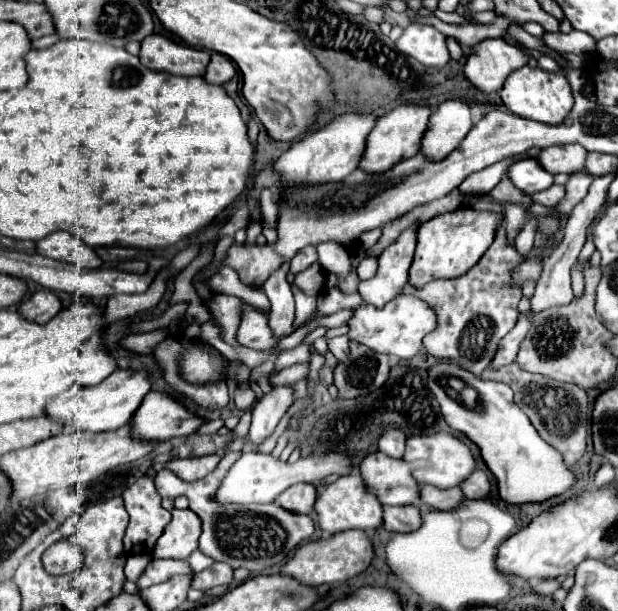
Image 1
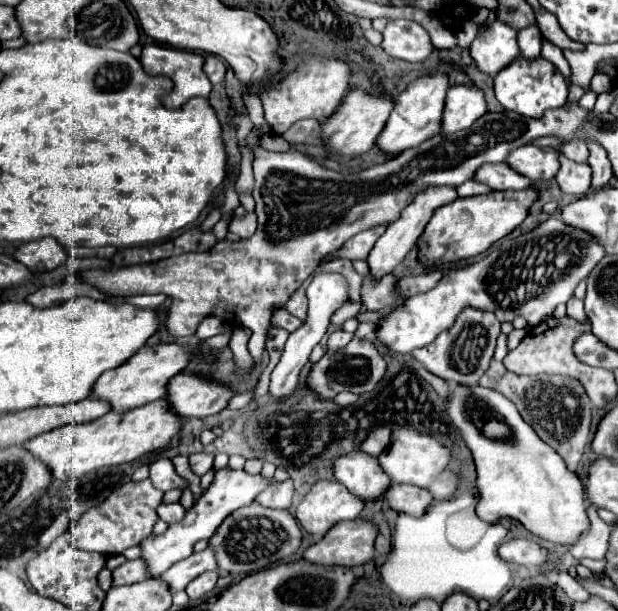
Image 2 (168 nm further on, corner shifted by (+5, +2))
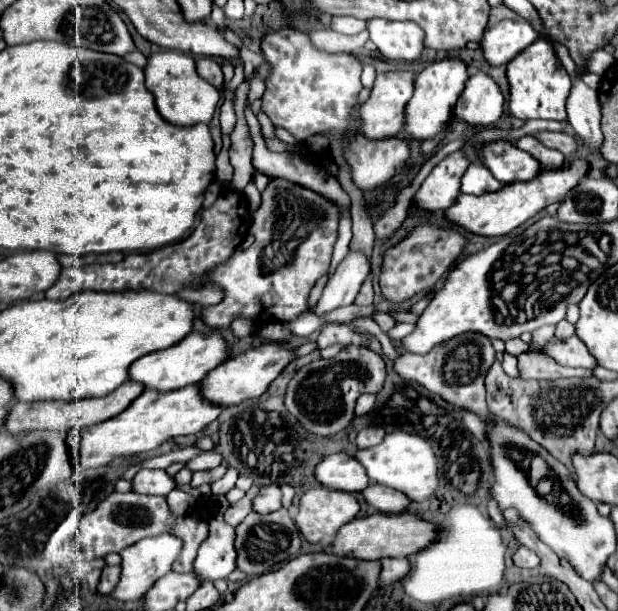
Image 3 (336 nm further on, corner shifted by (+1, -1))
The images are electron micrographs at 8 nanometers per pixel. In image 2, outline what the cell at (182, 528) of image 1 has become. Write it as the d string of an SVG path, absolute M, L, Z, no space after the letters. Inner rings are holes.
M175 502L175 504L161 504L161 506L157 508L159 518L161 518L161 520L165 520L167 524L179 522L179 520L185 516L185 512L187 512L187 510L185 510L179 502Z

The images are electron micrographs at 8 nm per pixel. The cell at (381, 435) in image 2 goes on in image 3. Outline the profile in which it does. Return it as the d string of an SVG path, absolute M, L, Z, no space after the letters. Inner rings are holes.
M367 427L357 435L357 447L359 449L367 449L367 447L375 447L383 441L385 431L379 427Z

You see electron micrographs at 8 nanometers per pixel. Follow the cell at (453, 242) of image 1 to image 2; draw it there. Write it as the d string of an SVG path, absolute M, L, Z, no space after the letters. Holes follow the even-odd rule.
M525 188L525 190L505 190L505 192L489 192L481 196L457 198L455 202L441 206L439 210L435 210L433 218L429 220L419 238L421 262L443 264L479 256L491 244L513 232L527 218L529 208L537 198L539 198L537 190Z

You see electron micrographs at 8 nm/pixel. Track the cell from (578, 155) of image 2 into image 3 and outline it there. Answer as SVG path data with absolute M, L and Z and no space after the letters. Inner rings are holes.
M543 131L543 133L537 133L535 137L537 137L543 145L561 151L567 159L569 159L571 155L577 153L577 139L575 139L573 135L567 135L567 133L553 133L553 131Z

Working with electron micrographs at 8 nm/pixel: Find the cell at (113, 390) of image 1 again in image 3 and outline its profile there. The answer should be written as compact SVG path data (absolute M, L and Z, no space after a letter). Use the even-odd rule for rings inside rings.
M213 331L213 333L189 333L179 343L175 343L167 349L161 349L157 353L153 351L153 353L137 359L129 369L129 381L137 381L145 389L153 389L159 393L177 391L181 387L195 385L197 381L201 381L211 369L215 369L219 363L223 363L225 357L227 357L227 345L217 331Z

